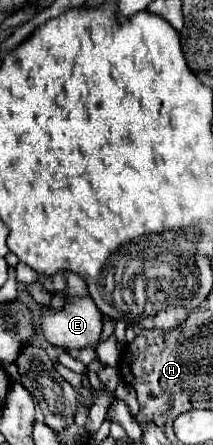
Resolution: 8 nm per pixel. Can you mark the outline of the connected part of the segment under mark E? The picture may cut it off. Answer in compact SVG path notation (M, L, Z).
M91 296L67 302L57 314L51 314L47 308L43 308L43 334L53 346L65 350L81 350L87 346L97 348L101 342L101 326L103 314L97 310Z

